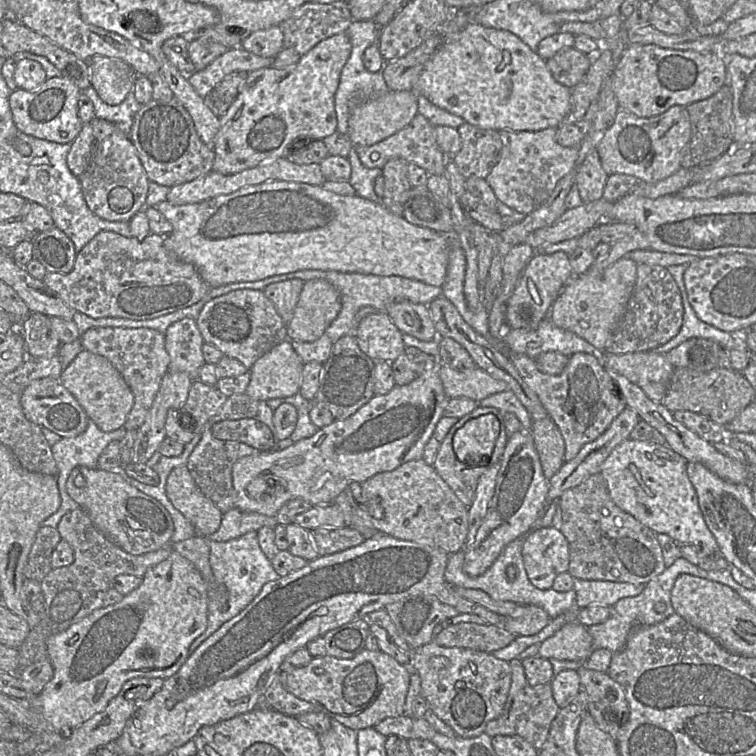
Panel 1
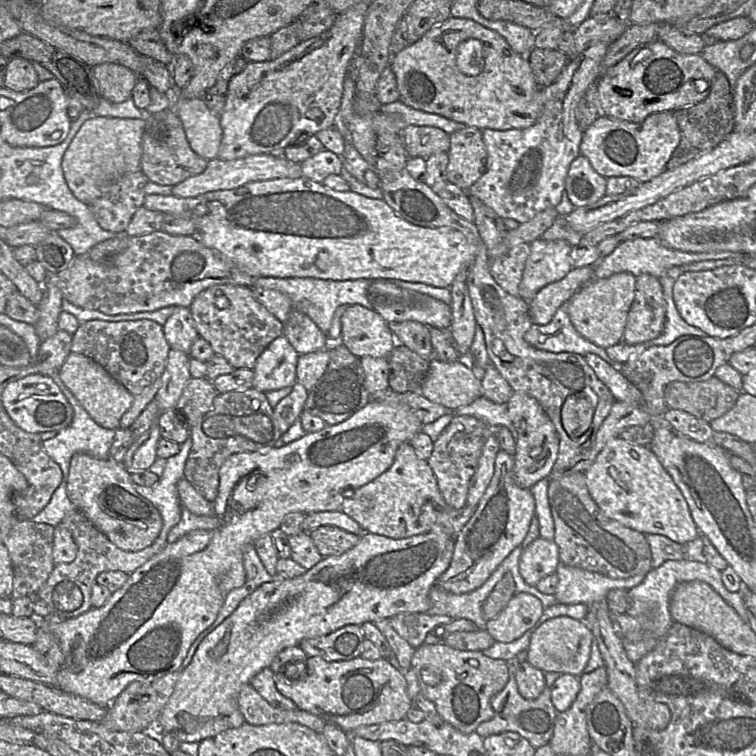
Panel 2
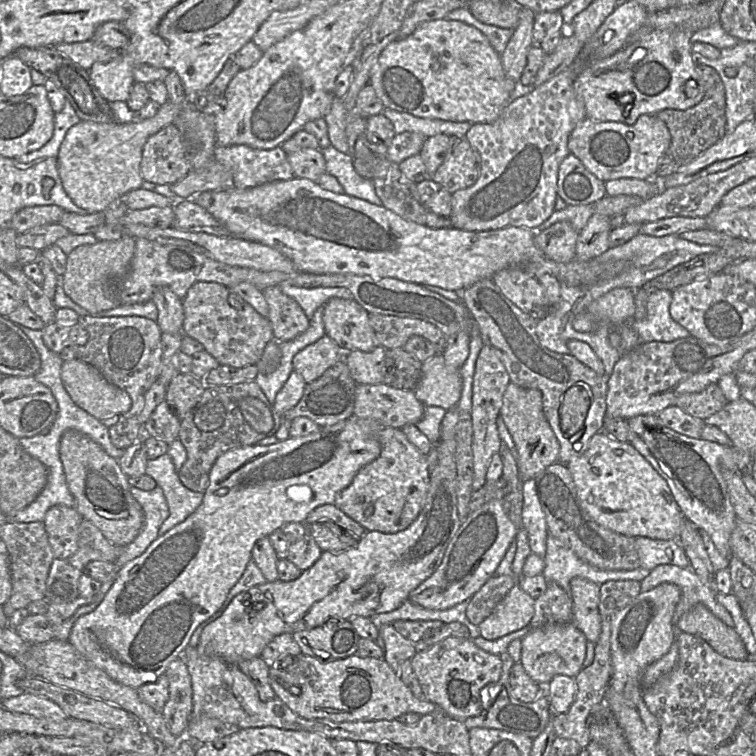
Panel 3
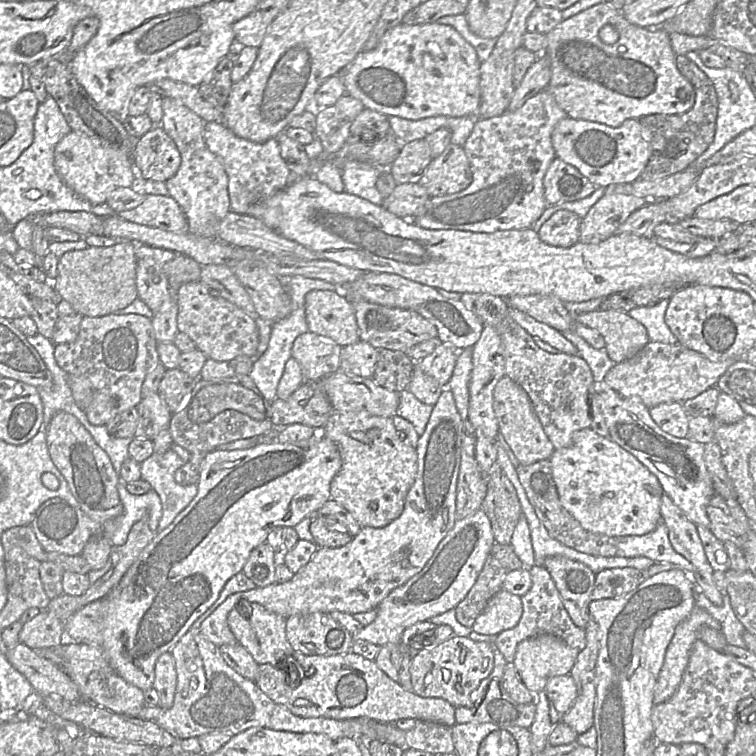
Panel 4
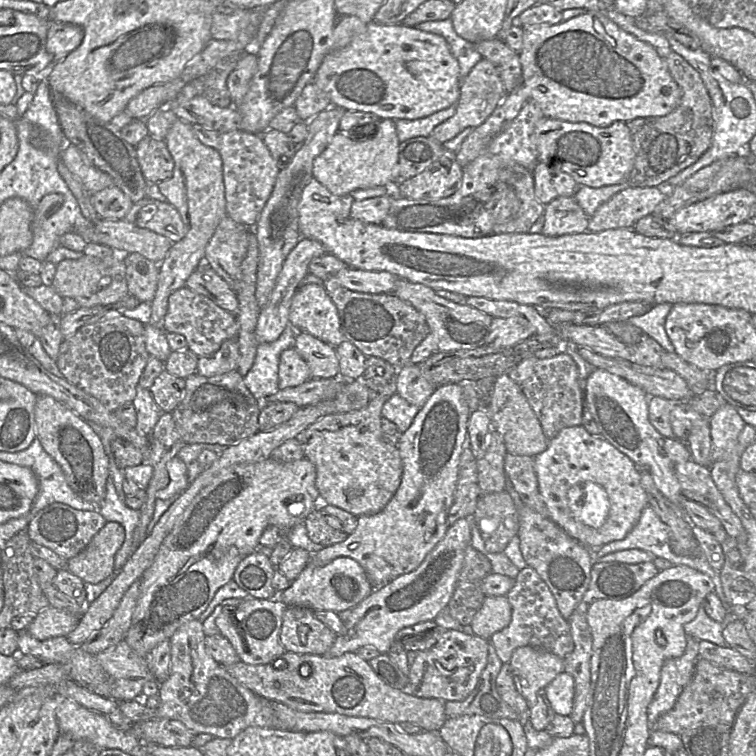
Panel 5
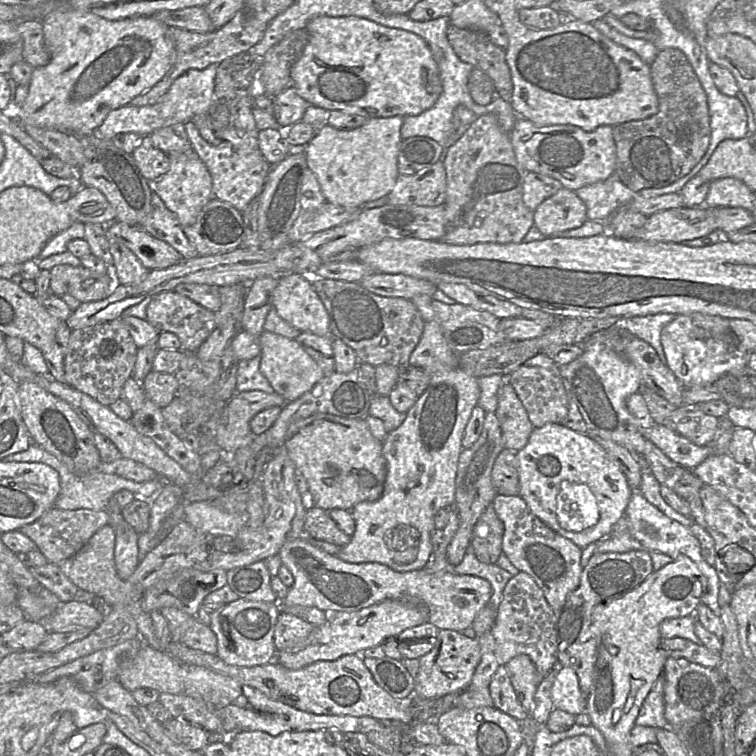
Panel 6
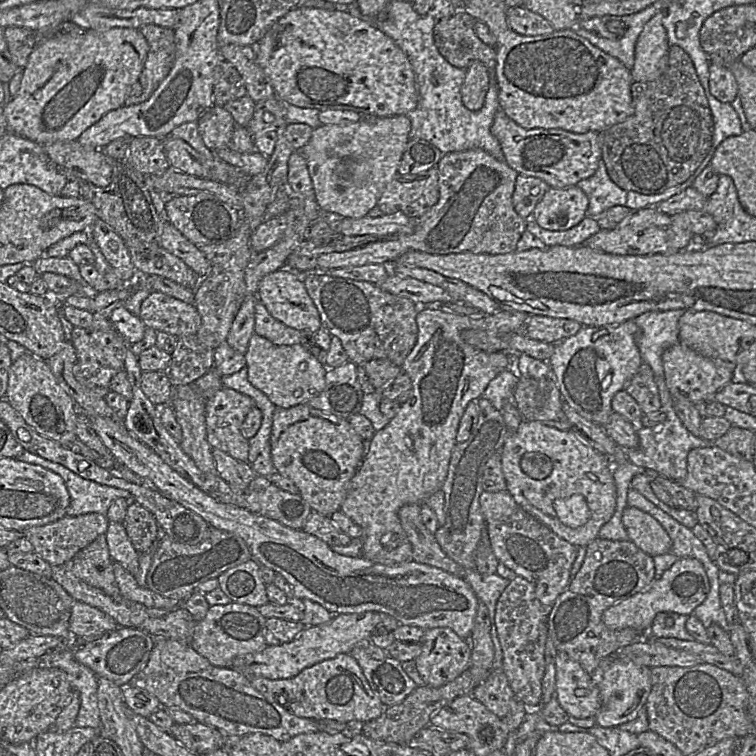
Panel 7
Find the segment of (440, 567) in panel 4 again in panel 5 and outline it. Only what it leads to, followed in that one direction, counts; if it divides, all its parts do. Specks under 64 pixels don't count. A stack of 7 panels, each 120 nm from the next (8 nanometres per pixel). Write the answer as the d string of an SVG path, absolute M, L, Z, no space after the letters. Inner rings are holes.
M470 517L458 519L448 527L443 539L416 570L374 589L367 598L350 610L347 620L343 622L344 634L337 636L327 655L339 657L345 653L355 653L366 646L387 654L400 630L421 622L433 621L446 609L452 598L470 540Z

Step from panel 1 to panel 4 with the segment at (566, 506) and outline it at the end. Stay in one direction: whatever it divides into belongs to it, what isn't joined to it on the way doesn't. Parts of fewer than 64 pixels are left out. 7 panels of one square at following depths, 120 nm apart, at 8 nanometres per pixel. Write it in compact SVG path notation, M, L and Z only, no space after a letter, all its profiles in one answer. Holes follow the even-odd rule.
M549 459L540 460L529 465L520 464L515 468L529 502L551 537L559 540L566 546L586 554L603 557L618 556L617 537L610 537L587 531L562 505Z

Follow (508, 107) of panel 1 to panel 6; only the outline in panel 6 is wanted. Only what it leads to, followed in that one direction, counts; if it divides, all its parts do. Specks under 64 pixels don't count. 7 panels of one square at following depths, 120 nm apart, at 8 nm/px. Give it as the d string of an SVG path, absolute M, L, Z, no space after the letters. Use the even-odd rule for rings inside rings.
M317 16L308 21L305 29L308 32L308 41L301 54L290 69L291 86L310 105L325 110L341 110L350 114L360 114L366 117L391 117L417 115L431 108L443 91L442 81L437 62L427 42L419 35L407 30L387 27L372 20L358 16Z

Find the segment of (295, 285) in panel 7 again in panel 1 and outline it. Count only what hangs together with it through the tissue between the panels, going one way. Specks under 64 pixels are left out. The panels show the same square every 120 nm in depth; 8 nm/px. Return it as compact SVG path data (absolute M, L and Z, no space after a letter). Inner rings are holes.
M386 312L367 315L353 334L361 351L374 361L392 363L406 348L403 333Z

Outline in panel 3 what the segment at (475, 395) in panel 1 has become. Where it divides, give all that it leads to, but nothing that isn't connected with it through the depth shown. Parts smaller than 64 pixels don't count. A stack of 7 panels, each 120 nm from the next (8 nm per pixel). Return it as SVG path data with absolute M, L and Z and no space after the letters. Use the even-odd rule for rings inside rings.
M440 353L422 363L421 376L414 393L424 406L435 406L446 411L455 408L461 391L459 369L447 367Z

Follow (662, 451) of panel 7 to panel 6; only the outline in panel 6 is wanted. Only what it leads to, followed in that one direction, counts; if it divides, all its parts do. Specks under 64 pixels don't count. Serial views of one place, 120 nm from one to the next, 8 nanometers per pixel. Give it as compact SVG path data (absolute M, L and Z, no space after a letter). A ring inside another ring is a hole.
M654 425L643 429L645 437L674 462L688 469L694 469L708 456L713 455L710 445L698 446L665 425Z

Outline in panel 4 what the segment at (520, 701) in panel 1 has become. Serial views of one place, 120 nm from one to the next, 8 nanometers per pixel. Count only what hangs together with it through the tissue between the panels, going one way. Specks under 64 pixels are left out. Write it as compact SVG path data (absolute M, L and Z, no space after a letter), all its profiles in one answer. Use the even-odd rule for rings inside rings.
M493 647L493 669L489 676L485 678L470 695L470 705L468 707L455 708L456 724L465 723L492 723L506 726L518 726L530 728L536 713L536 704L521 704L514 701L504 690L502 677L507 662L498 649Z

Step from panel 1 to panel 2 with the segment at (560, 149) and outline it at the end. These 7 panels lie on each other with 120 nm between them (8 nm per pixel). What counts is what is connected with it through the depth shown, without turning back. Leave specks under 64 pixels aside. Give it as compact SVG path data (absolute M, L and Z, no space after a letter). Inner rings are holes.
M598 42L588 47L583 53L571 57L557 79L551 85L542 87L542 110L532 126L525 129L495 130L487 128L482 130L483 140L489 154L489 168L467 189L466 192L469 196L481 200L502 219L510 218L520 224L528 222L539 212L556 207L560 203L565 190L569 166L580 155L583 131L576 120L576 108L591 84L598 80L601 62L608 44Z

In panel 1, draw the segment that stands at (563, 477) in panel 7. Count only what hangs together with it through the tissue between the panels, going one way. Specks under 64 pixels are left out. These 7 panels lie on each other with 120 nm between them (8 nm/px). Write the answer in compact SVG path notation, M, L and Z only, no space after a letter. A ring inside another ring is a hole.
M628 439L607 457L600 474L614 503L655 533L666 534L680 545L691 545L699 554L718 551L708 529L698 498L687 475L688 461L668 445Z

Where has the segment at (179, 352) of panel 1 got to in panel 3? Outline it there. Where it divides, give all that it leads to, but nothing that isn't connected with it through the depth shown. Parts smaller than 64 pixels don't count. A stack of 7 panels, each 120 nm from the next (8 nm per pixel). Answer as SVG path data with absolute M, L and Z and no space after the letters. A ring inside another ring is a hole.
M168 287L155 289L151 302L158 311L157 325L162 333L178 334L182 332L184 310L182 300Z

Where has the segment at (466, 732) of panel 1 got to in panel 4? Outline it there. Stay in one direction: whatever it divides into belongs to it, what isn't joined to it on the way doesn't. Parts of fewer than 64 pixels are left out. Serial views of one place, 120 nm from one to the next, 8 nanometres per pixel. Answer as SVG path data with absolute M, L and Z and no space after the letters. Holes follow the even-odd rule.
M451 636L442 643L421 649L411 657L412 692L423 698L441 698L456 707L468 707L470 695L493 669L493 645L469 637Z

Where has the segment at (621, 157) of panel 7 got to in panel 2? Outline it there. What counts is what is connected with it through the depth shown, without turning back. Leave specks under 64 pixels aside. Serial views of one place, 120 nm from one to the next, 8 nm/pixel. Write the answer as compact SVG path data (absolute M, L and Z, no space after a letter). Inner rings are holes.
M717 70L709 95L697 104L674 110L673 114L678 122L681 138L679 145L667 162L667 170L674 169L710 151L734 131L733 93L727 77Z

